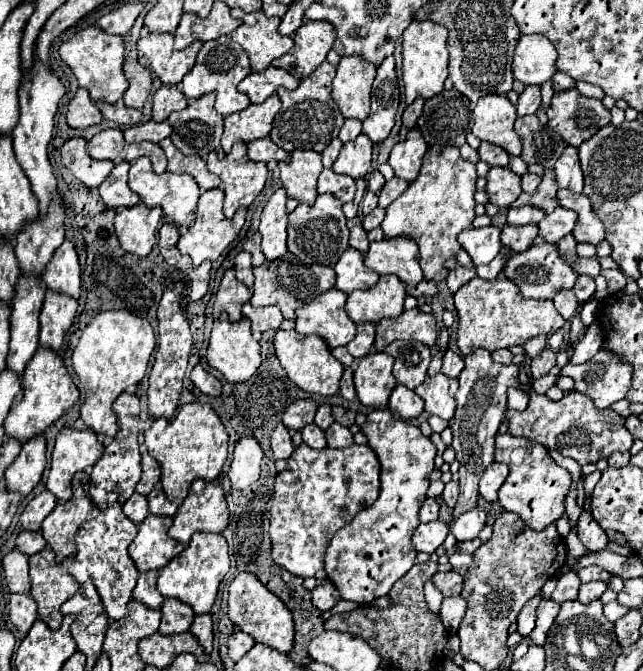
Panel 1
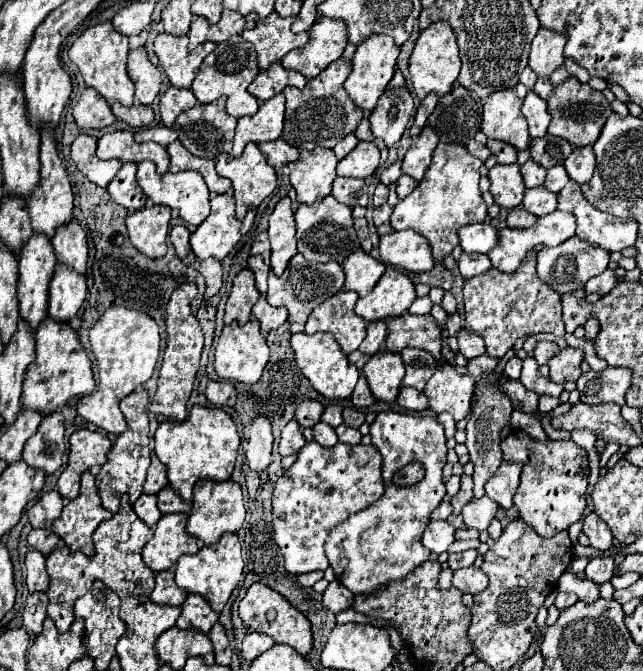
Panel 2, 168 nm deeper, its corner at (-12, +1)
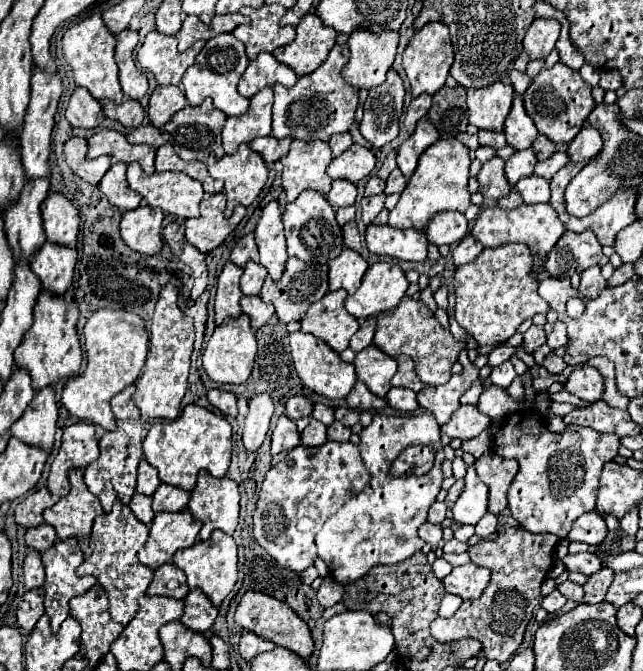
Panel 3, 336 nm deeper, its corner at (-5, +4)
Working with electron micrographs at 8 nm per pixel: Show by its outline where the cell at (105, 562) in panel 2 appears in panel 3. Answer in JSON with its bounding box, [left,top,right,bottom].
[76,502,153,626]

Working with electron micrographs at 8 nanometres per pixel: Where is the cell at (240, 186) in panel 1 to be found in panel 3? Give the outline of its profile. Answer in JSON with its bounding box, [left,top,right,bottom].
[207,144,267,216]

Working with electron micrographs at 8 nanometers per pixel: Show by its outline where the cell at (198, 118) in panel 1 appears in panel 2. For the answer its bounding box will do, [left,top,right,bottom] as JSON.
[176,97,236,159]

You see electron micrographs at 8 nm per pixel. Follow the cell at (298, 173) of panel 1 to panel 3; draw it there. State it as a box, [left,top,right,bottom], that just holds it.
[279,140,333,202]

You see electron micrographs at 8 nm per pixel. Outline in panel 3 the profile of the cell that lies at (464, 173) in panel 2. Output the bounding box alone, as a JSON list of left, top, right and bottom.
[389,140,471,230]

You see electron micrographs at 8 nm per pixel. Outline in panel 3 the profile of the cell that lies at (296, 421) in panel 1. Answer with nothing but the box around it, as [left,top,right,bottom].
[285,396,313,420]

